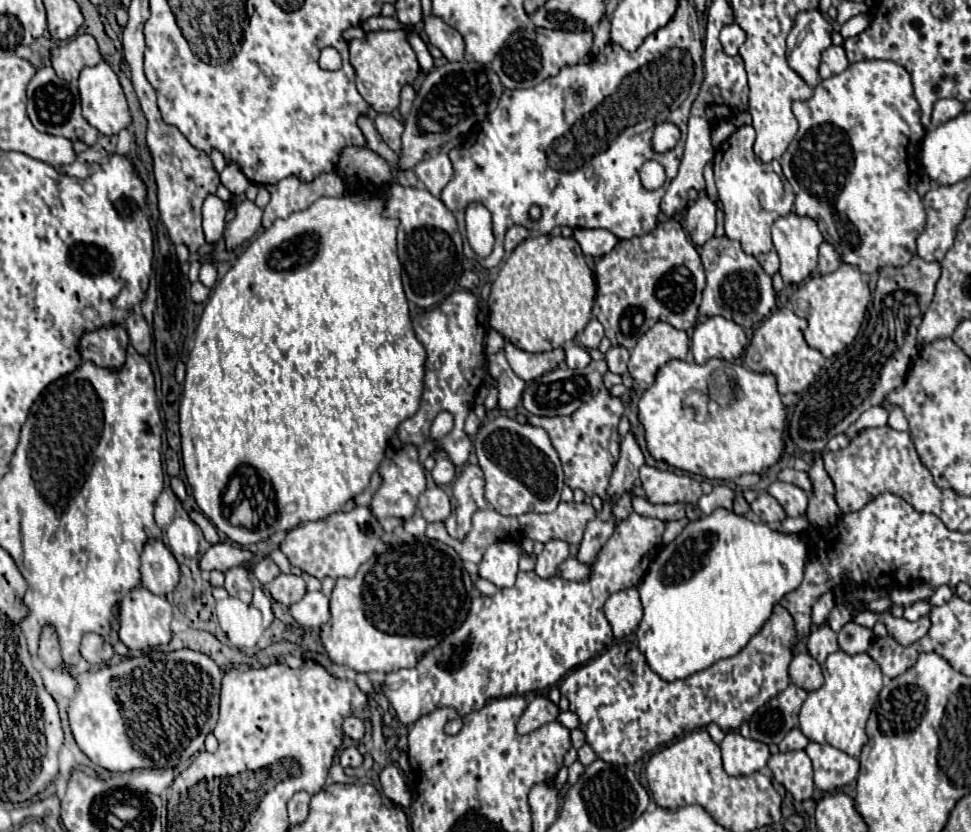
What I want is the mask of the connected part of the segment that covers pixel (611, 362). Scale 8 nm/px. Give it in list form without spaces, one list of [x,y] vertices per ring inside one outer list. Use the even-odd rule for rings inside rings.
[[[620,345],[610,347],[610,351],[606,353],[606,363],[608,363],[608,369],[610,369],[612,373],[618,373],[618,375],[624,375],[624,373],[626,373],[628,359],[630,359],[628,349],[626,349],[626,347],[620,347]]]

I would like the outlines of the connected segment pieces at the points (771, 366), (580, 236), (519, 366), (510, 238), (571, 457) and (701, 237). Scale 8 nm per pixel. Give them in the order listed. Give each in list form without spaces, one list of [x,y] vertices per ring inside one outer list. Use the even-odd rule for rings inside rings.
[[[782,307],[776,313],[772,313],[754,333],[744,361],[752,371],[758,373],[772,373],[778,381],[778,391],[780,395],[786,393],[801,393],[807,389],[816,379],[816,373],[822,369],[824,365],[824,355],[818,349],[812,349],[806,341],[804,341],[804,329],[806,329],[808,321],[804,321],[802,317],[798,317],[794,311]]]
[[[574,229],[574,239],[580,243],[584,255],[592,257],[610,253],[618,243],[618,237],[614,233],[608,233],[606,229]]]
[[[506,341],[506,345],[504,345],[504,355],[506,355],[512,371],[524,381],[532,381],[532,379],[544,375],[546,371],[550,371],[558,365],[554,351],[550,351],[550,353],[528,353],[528,351],[514,347],[510,341]]]
[[[522,225],[510,227],[508,233],[506,233],[506,239],[504,239],[504,251],[506,251],[506,257],[508,257],[508,255],[512,253],[512,249],[514,249],[520,241],[524,241],[528,235],[530,235],[528,229],[524,229]]]
[[[606,389],[592,397],[592,401],[584,403],[576,413],[568,417],[530,417],[530,425],[538,425],[548,431],[552,445],[556,447],[562,467],[566,485],[570,489],[582,489],[586,495],[600,495],[606,499],[608,479],[619,459],[620,436],[617,432],[618,421],[624,413],[624,405],[618,397],[610,397]]]
[[[706,195],[686,211],[686,231],[696,245],[704,245],[716,231],[716,205]]]

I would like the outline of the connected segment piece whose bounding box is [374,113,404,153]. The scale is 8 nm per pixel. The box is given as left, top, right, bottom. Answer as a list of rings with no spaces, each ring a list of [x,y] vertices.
[[[380,113],[374,121],[380,137],[384,139],[384,143],[392,149],[392,151],[400,151],[400,137],[402,137],[402,131],[404,131],[404,125],[400,121],[396,121],[392,115],[386,115],[386,113]]]

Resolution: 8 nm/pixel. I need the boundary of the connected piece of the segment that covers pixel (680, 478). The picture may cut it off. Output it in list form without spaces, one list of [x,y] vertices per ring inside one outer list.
[[[642,465],[640,481],[650,503],[662,505],[662,503],[684,502],[688,506],[686,511],[688,519],[691,521],[700,519],[698,517],[701,511],[696,505],[702,495],[702,489],[696,479],[688,475],[676,475],[672,471],[658,471],[654,467]]]

